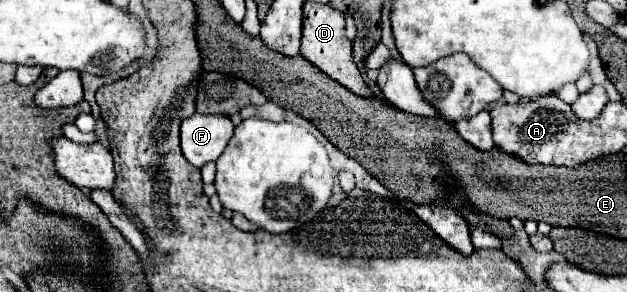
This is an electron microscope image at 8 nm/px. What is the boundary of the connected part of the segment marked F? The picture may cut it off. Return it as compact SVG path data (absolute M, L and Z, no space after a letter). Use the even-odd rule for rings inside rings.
M195 113L181 123L183 157L195 167L203 167L219 159L231 137L233 123L229 117Z

